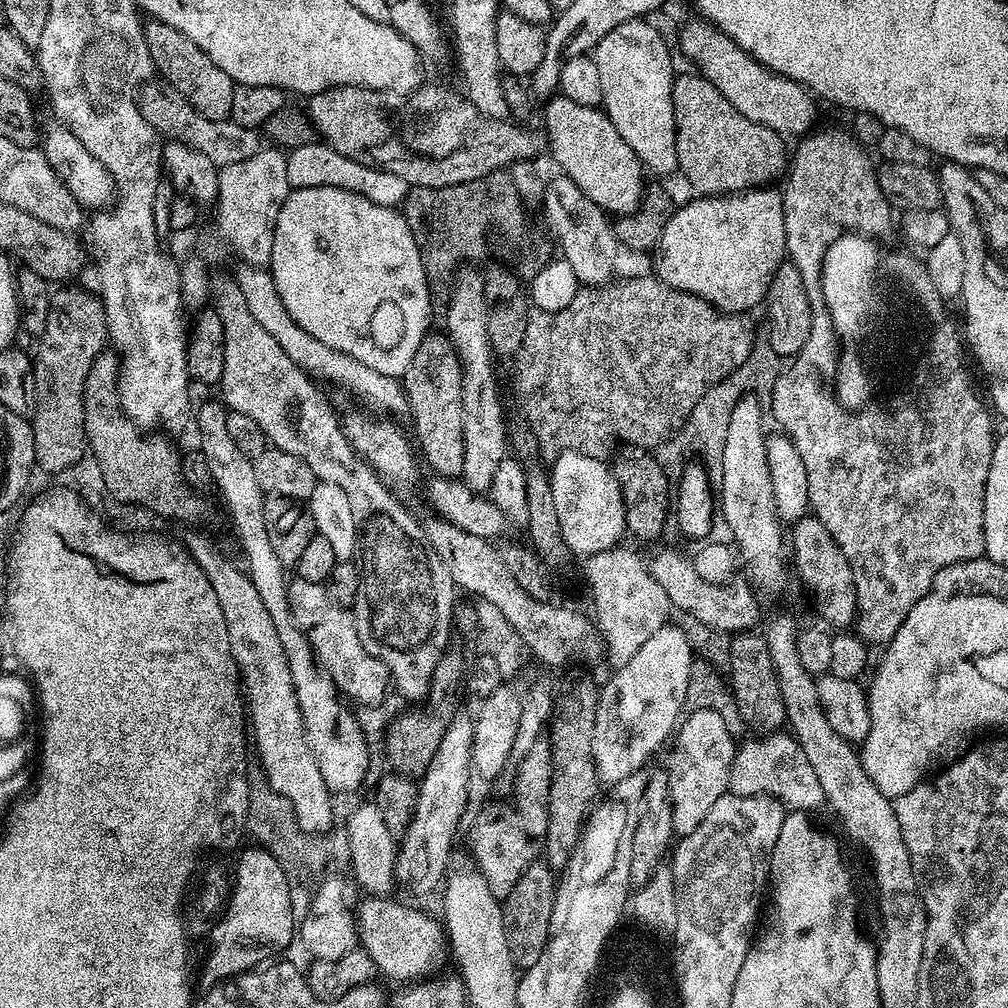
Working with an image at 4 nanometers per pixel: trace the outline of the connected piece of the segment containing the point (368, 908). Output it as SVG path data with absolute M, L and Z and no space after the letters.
M371 894L359 901L360 909L355 909L358 944L374 960L374 966L381 977L389 976L400 982L420 982L437 975L440 963L446 954L446 933L441 921L408 904L399 904L384 896Z

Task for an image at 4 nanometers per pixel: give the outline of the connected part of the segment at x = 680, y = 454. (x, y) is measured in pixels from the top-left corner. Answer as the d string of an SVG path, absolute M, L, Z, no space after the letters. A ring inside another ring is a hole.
M765 311L757 329L755 346L752 347L749 358L742 362L742 366L736 367L726 379L707 391L691 410L679 432L654 450L656 461L662 467L669 481L679 481L688 462L686 458L691 456L696 446L707 460L705 463L708 465L711 483L716 486L721 484L724 475L723 451L726 446L727 431L730 428L730 414L742 397L753 395L762 388L769 389L777 375L778 367L776 368L776 364L780 362L780 358L776 355L776 351L769 346L771 341L772 315Z

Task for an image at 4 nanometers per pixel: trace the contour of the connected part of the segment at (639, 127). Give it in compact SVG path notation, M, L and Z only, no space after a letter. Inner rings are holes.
M645 19L619 24L594 49L598 78L602 81L603 111L626 138L630 150L649 173L668 176L677 171L676 119L672 101L672 56L659 30Z

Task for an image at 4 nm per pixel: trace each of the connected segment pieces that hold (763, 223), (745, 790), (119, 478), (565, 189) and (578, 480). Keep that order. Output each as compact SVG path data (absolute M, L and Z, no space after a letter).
M761 186L743 194L696 198L689 204L680 204L666 222L658 245L660 257L655 257L654 272L672 288L701 296L722 312L747 313L768 295L768 287L780 264L785 263L786 226L784 225L784 197L775 187Z
M777 730L771 734L760 734L756 740L748 740L737 747L736 757L732 760L732 769L728 779L728 792L733 796L770 796L779 800L781 804L792 810L811 813L812 808L825 803L822 785L818 782L818 774L814 774L814 766L810 766L806 754L802 754L802 746L795 735L784 730Z
M104 350L99 356L94 358L90 366L90 372L84 379L84 417L88 420L88 432L92 438L93 448L100 457L100 464L104 470L105 480L108 480L109 488L116 492L117 496L127 497L128 500L143 500L144 504L149 504L156 511L166 513L179 513L182 522L196 520L204 512L205 497L191 497L186 492L184 484L177 475L179 469L177 463L182 458L182 452L171 444L169 437L164 434L149 434L141 430L134 421L120 408L120 391L116 381L120 375L120 357L115 351Z
M556 174L545 183L543 206L546 220L560 244L562 258L574 270L581 285L600 287L614 279L644 277L651 273L651 257L645 252L625 249L604 209L590 201L569 176Z
M565 450L555 457L550 464L550 479L552 481L552 493L554 494L554 507L558 509L558 526L562 528L562 538L566 542L569 553L587 558L598 554L607 548L615 548L621 543L620 535L625 535L624 503L620 487L616 481L615 471L607 468L604 460L595 460L581 452Z

